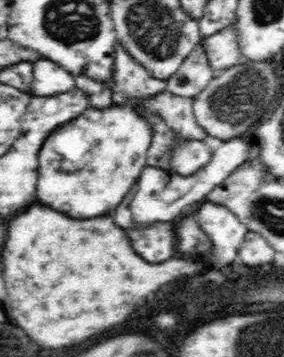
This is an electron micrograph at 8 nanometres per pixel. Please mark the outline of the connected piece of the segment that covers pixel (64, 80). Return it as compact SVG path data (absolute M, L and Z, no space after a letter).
M36 61L34 63L34 81L32 93L34 96L54 95L67 92L75 87L75 76L69 71L64 71L52 61Z

